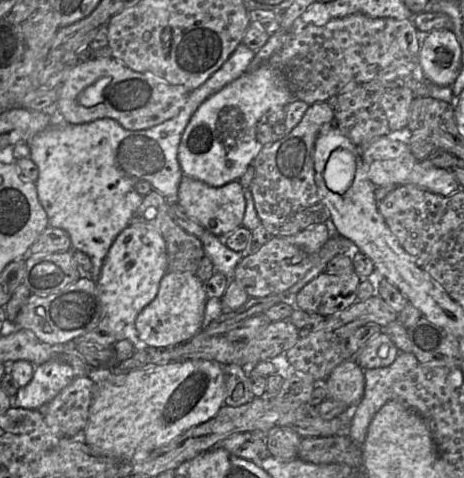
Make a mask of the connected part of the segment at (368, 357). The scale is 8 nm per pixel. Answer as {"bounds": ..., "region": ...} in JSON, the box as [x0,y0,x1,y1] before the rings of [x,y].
{"bounds":[355,331,399,369],"region":[[[379,331],[360,350],[355,360],[364,369],[387,367],[399,353],[394,342],[382,331]]]}

